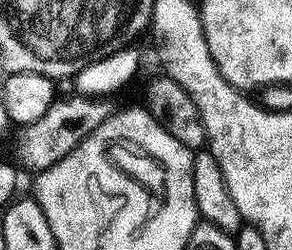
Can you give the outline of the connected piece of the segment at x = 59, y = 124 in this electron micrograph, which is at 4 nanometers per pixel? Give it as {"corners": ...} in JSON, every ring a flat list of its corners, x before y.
{"corners":[[72,93,69,99,57,97,53,99,50,109,38,117,38,121,27,124,23,128,24,136,20,139,20,157,28,167,33,167,33,172,45,171,54,165,66,153,70,153,85,139,102,121,106,121,114,110,113,104,108,104,100,97,89,97,79,93]]}

